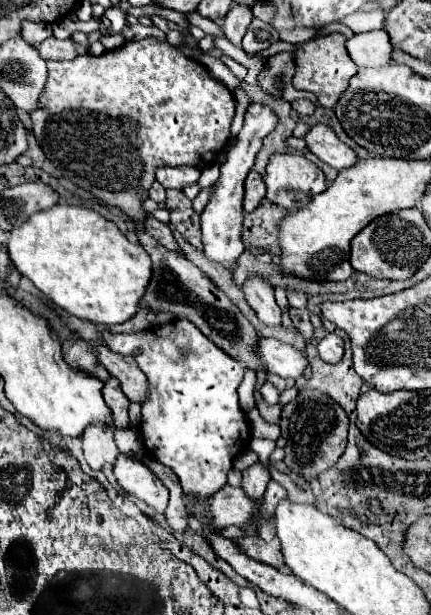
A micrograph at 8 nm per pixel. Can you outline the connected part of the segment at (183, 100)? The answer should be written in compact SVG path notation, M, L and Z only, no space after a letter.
M157 38L129 40L121 48L109 50L103 56L89 56L87 54L87 56L79 56L75 60L47 60L47 68L49 68L49 78L47 78L47 86L43 90L43 96L41 96L41 108L31 112L31 120L33 120L31 132L33 132L33 136L37 138L39 146L45 150L47 158L61 170L63 176L67 176L79 188L89 190L99 200L115 206L123 216L133 220L139 226L139 230L145 230L145 220L149 216L141 206L147 200L147 196L141 196L141 194L147 194L147 190L151 188L157 168L187 164L187 166L195 166L195 168L203 170L205 166L209 166L215 160L215 156L227 144L229 128L231 128L233 114L235 114L235 100L233 100L231 90L227 86L223 86L219 80L215 80L211 76L211 72L201 62L185 56L175 46L171 46L167 40L157 40Z

